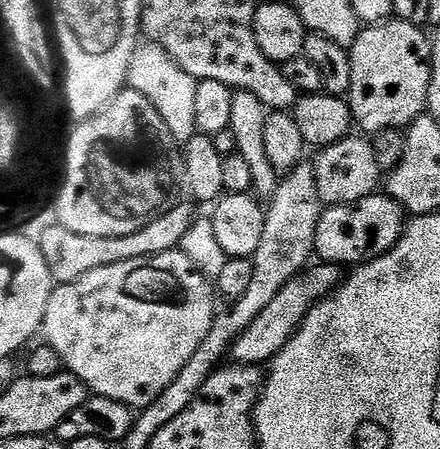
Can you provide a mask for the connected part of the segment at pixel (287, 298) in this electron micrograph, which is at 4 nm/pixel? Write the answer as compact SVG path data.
M317 262L317 267L309 266L300 270L296 276L286 281L282 289L275 294L270 305L258 314L249 327L230 344L230 355L237 363L253 365L268 365L275 359L276 354L292 340L294 332L300 328L308 310L328 298L342 282L341 268L335 263Z

